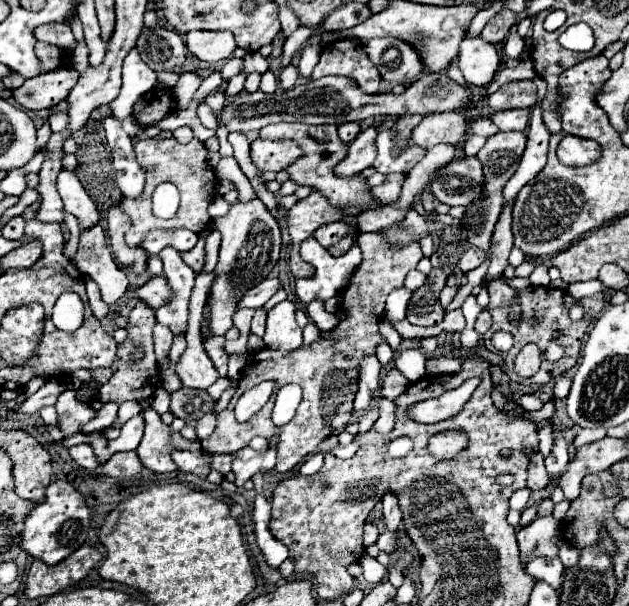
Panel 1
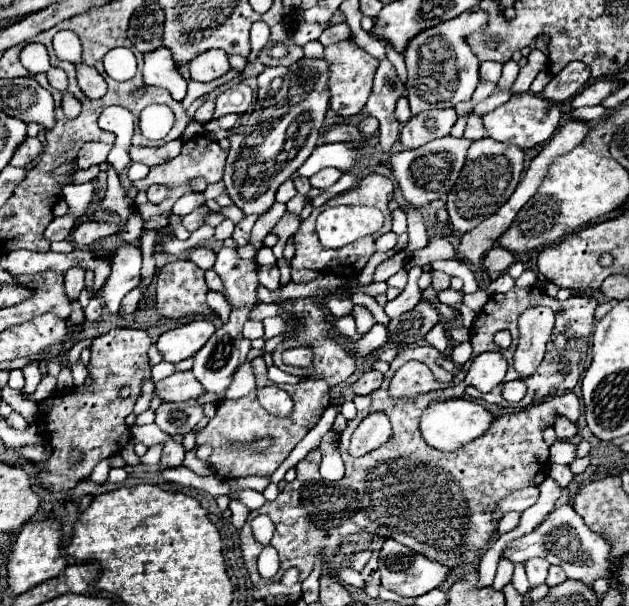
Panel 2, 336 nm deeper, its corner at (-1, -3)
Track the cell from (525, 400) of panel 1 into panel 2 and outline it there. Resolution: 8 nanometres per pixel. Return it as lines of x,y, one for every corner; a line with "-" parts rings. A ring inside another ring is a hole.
559,418
557,422
555,422
555,432
557,432
557,436
559,438
563,438
563,440
571,440
571,438
575,438
577,436
577,426
573,424
573,422
569,422
567,418

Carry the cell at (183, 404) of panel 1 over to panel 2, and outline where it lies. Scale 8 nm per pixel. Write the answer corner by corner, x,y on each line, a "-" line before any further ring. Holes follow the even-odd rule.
197,400
185,402
169,402
161,404
155,410
155,424
169,436
187,434
195,428
195,424
203,418
203,408

